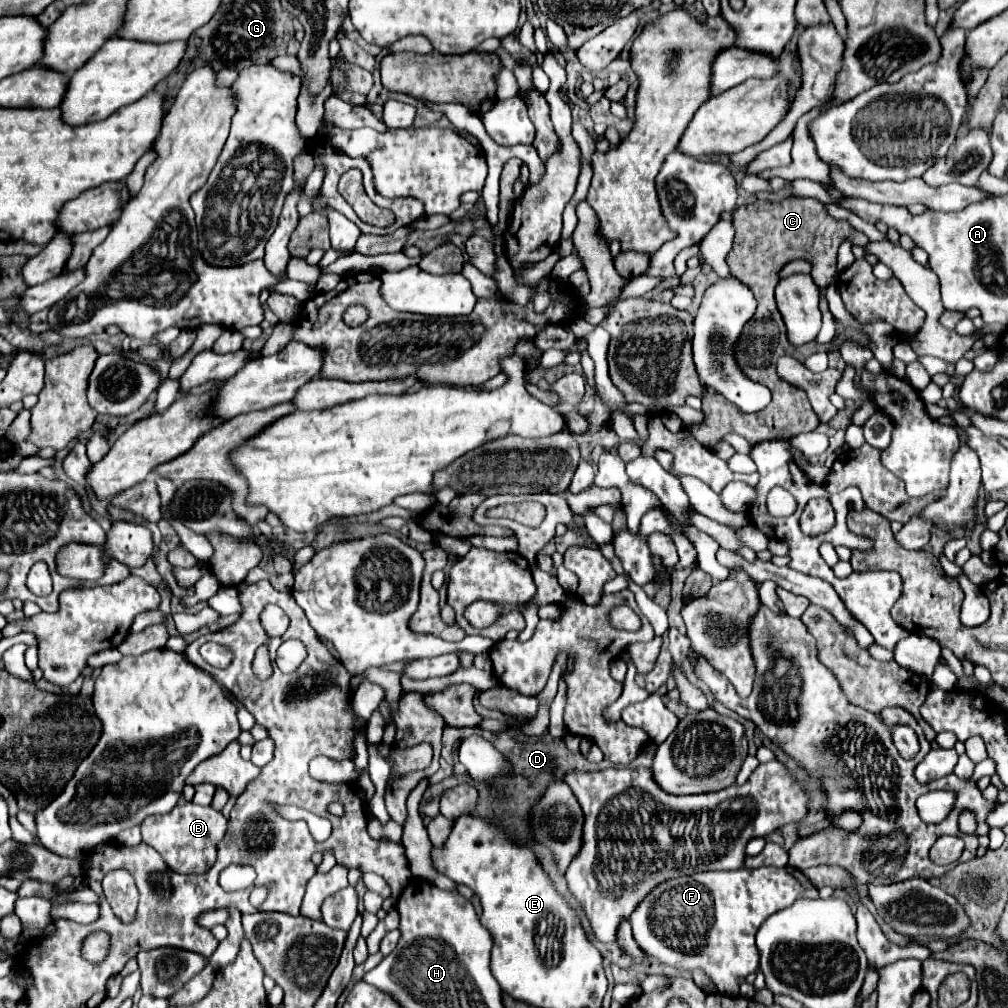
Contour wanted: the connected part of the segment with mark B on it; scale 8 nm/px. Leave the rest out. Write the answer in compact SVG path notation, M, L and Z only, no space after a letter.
M186 802L182 806L176 806L170 814L156 814L146 818L140 828L142 840L154 850L158 850L170 870L178 874L204 874L216 862L218 842L224 838L226 822L228 820L224 820L222 812L208 806L200 806L196 802Z

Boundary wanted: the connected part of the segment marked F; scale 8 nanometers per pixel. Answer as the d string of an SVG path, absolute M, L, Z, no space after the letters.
M762 866L754 870L698 872L654 886L634 908L630 922L634 940L652 958L694 970L702 968L720 994L738 994L738 976L760 968L760 952L754 936L774 912L792 906L798 898L818 898L812 882L792 866Z

